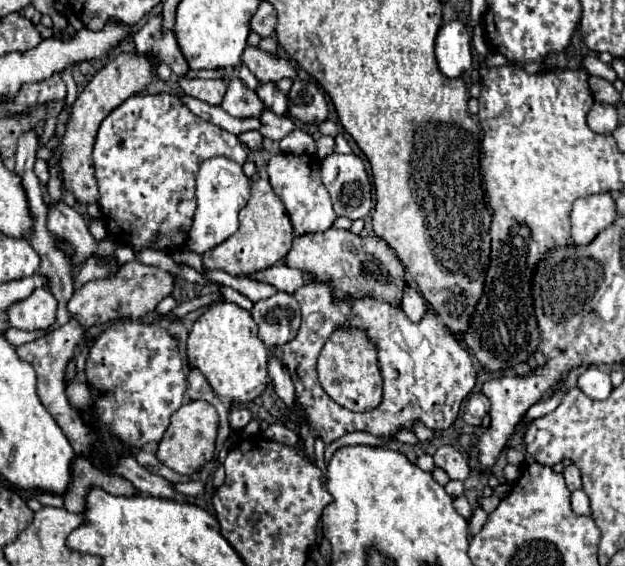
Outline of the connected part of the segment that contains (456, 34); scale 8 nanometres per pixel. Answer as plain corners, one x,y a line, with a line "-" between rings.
461,20
443,22
435,40
439,68
449,78
459,78
471,68
471,34

